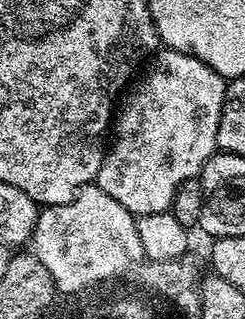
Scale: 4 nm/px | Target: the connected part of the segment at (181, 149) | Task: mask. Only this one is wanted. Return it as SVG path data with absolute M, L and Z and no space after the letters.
M163 47L149 61L148 67L137 80L125 93L117 109L112 124L112 139L106 156L102 159L96 181L97 187L102 188L104 194L112 194L112 198L116 198L120 206L133 212L135 217L171 211L178 187L186 180L195 179L208 158L214 155L218 148L218 127L228 83L227 77L212 70L212 66L208 66L203 60L167 47Z

